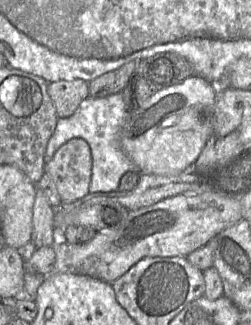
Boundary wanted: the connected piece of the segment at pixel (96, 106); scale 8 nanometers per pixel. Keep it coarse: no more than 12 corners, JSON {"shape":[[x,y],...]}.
{"shape":[[122,93],[87,97],[59,117],[45,164],[72,138],[91,149],[89,193],[139,172],[121,146]]}

